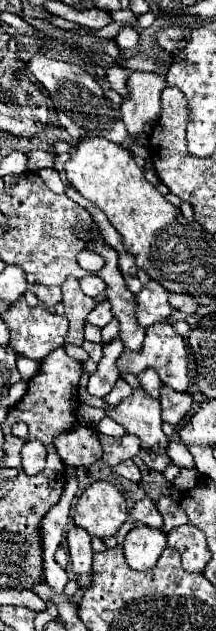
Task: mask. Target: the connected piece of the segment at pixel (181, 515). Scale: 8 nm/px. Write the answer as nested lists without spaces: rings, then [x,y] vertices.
[[[163,496],[159,502],[157,502],[157,510],[161,512],[163,516],[163,532],[169,534],[173,528],[177,528],[179,524],[187,524],[187,514],[181,510],[179,502],[175,502],[173,498],[169,496]]]

